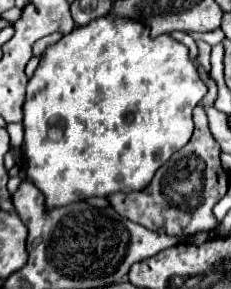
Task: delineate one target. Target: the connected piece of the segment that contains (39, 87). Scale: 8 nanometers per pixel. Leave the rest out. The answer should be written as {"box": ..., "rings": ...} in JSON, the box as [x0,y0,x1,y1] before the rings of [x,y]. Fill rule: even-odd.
{"box":[24,17,206,209],"rings":[[[100,17],[64,35],[44,51],[36,73],[28,81],[24,101],[26,175],[44,193],[46,209],[88,197],[108,197],[120,189],[130,191],[130,187],[142,191],[172,153],[192,137],[192,111],[206,91],[196,65],[188,59],[188,49],[170,35],[150,39],[148,27],[138,21]],[[52,119],[58,119],[58,129],[50,129]]]}

